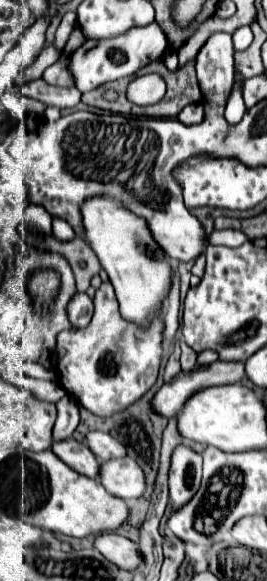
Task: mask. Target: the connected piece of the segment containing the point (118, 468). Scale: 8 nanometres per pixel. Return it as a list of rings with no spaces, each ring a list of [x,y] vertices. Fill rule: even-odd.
[[[128,456],[102,464],[100,480],[110,494],[120,496],[124,500],[140,498],[146,490],[144,470],[138,466],[136,460],[130,460]]]

